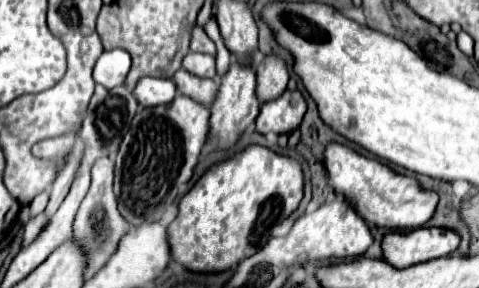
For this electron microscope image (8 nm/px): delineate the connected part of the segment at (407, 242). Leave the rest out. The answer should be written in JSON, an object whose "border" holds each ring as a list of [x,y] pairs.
{"border":[[[418,228],[406,232],[388,232],[382,238],[382,258],[396,268],[408,268],[440,256],[450,256],[458,248],[458,234],[444,228]]]}

